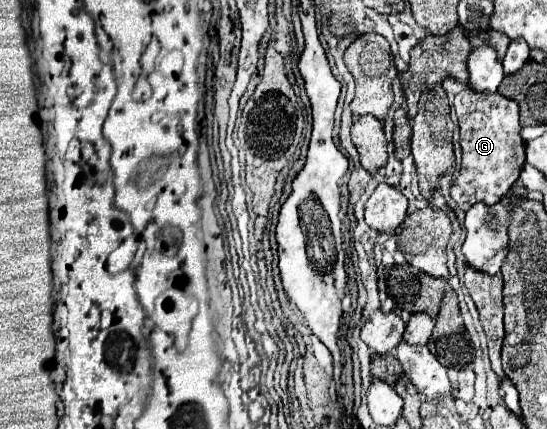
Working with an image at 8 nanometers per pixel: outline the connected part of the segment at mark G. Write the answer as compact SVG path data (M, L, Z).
M465 88L455 96L455 112L459 120L459 144L463 150L463 160L461 160L461 170L457 178L451 184L451 198L457 202L457 208L467 212L475 202L483 202L485 206L493 206L499 202L507 190L519 180L519 174L525 164L525 142L521 138L521 124L519 124L519 106L501 94L479 94L477 90Z

